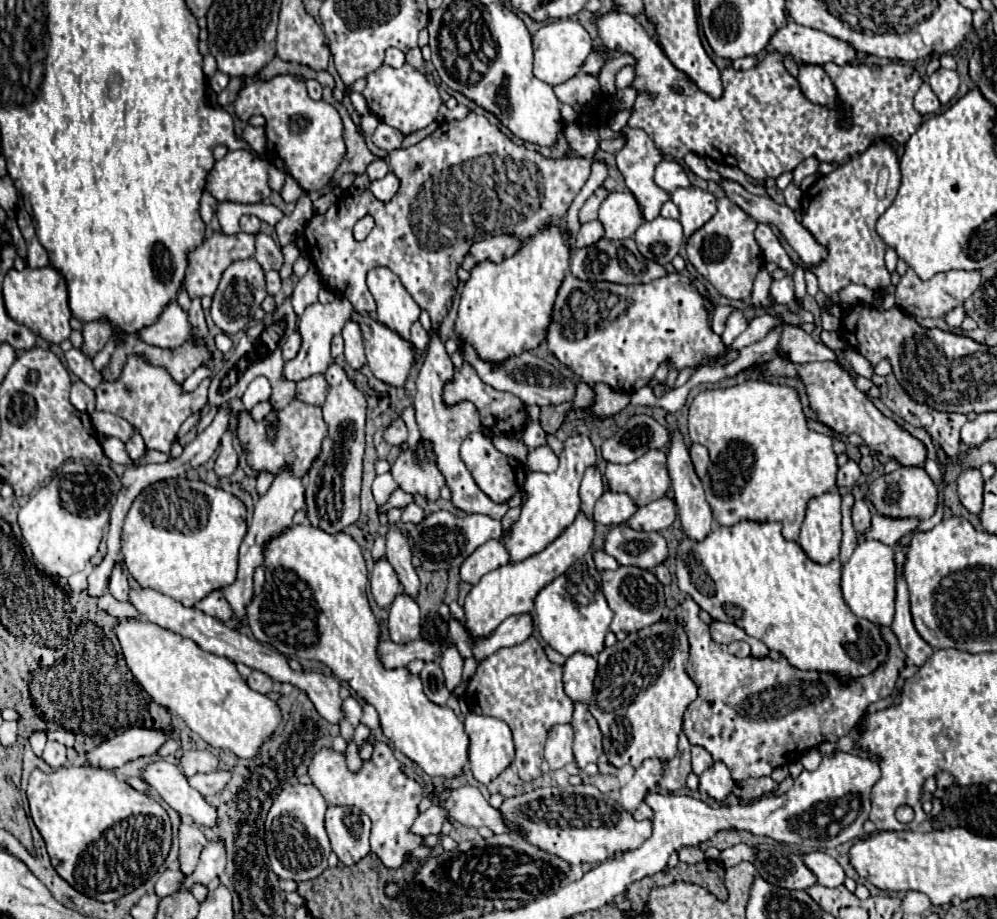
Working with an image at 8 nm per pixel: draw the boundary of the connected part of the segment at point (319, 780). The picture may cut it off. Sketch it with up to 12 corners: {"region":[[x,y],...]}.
{"region":[[387,743],[351,771],[319,749],[309,777],[329,805],[373,821],[371,851],[399,869],[433,849],[411,833],[421,785]]}

